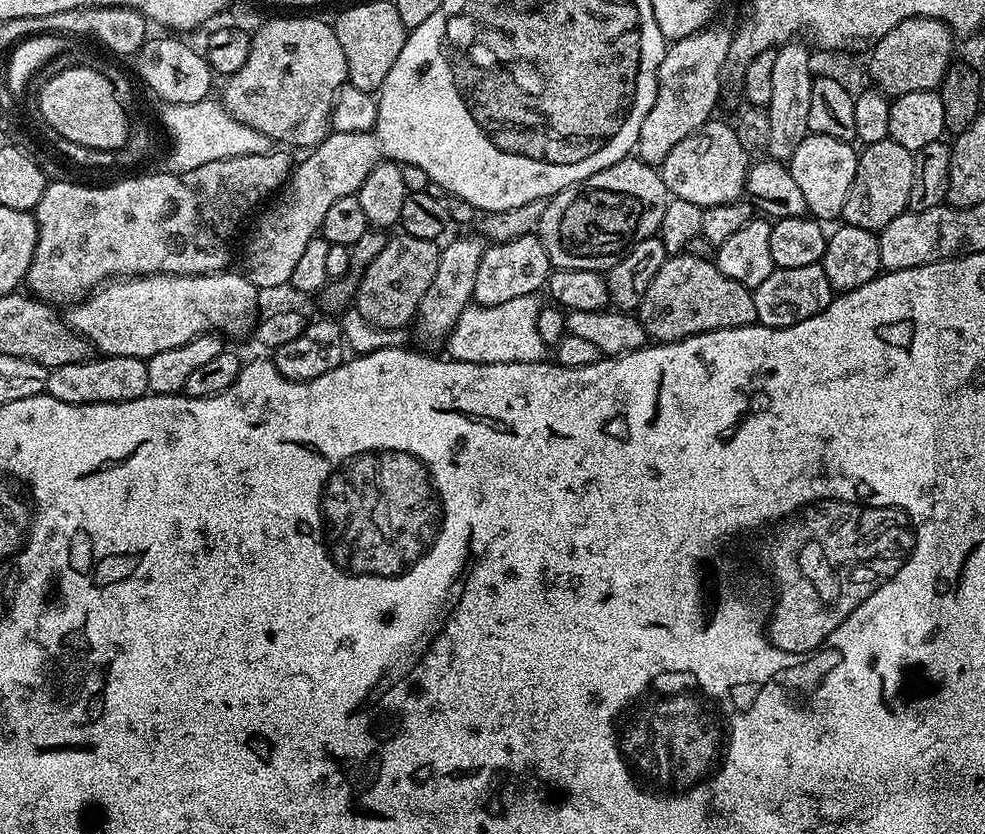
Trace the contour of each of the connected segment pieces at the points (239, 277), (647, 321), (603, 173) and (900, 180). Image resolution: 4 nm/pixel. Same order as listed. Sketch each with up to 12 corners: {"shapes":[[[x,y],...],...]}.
{"shapes":[[[239,271],[116,278],[67,309],[105,356],[253,327]],[[669,255],[638,319],[665,344],[757,323],[752,289]],[[625,158],[566,186],[536,232],[553,269],[604,274],[659,233],[659,171]],[[863,145],[843,223],[879,233],[907,212],[913,152]]]}

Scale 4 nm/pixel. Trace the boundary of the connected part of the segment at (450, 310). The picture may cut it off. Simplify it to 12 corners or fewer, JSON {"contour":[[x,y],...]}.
{"contour":[[479,235],[441,247],[414,329],[424,344],[447,341],[473,303],[486,247]]}

